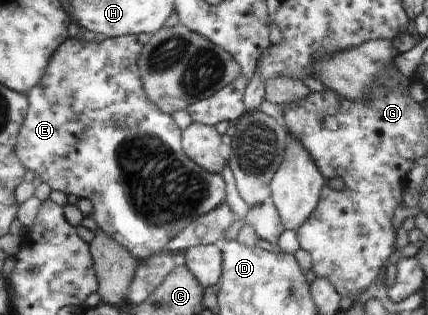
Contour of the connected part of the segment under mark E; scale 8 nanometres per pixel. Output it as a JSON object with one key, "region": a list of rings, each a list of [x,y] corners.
{"region":[[[129,34],[121,37],[106,38],[100,43],[85,42],[75,38],[69,38],[56,49],[55,55],[48,67],[48,73],[31,92],[26,93],[29,97],[29,111],[24,117],[17,134],[16,152],[20,160],[28,166],[35,177],[41,177],[43,183],[47,183],[53,191],[60,191],[65,195],[75,195],[76,197],[88,199],[93,205],[92,218],[96,221],[98,231],[109,237],[113,237],[120,245],[125,246],[133,257],[140,261],[146,260],[150,256],[159,254],[176,235],[179,235],[185,227],[195,223],[199,217],[207,215],[209,211],[217,209],[221,203],[225,203],[225,180],[221,173],[209,173],[197,163],[191,161],[182,148],[182,129],[174,123],[173,117],[169,113],[163,113],[154,103],[149,101],[141,83],[137,60],[141,57],[141,51],[145,43],[149,41],[151,34]]]}

